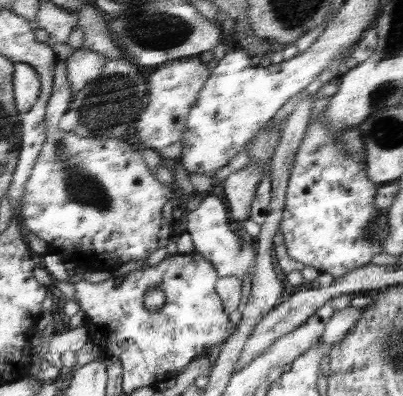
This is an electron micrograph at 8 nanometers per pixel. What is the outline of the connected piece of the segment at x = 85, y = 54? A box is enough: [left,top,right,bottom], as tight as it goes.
[65,49,108,92]

